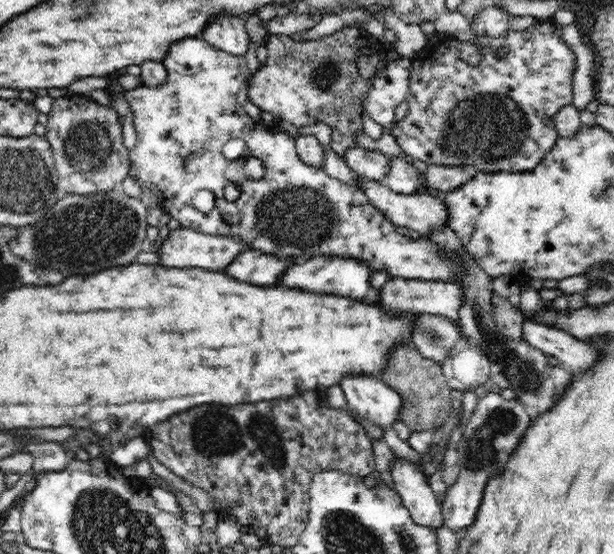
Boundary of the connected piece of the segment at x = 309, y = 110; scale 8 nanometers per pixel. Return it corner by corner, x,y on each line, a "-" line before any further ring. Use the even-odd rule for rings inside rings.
358,26
343,27
330,36
305,42
295,41
285,35
269,35
265,45
268,50
267,60
246,82
248,98
261,111
272,113
279,122
291,122
295,127
328,124
332,129
330,146
342,156
346,153
346,148
354,146
356,132
364,132
362,112
370,82
360,76
356,60
360,56
370,56
376,52
384,59
391,48
388,43
389,41
385,43
381,38
372,37

